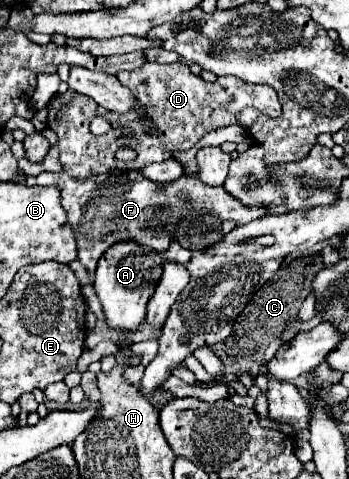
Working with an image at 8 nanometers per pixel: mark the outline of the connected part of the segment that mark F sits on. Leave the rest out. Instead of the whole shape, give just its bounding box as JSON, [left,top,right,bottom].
[37,169,267,273]

